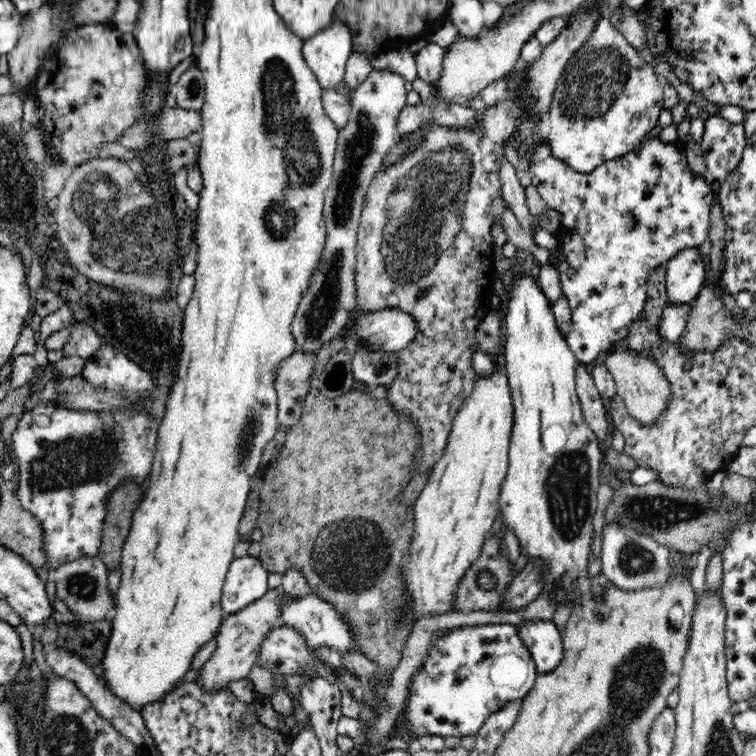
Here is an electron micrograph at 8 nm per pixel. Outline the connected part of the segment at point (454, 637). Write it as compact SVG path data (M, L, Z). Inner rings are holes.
M507 623L498 624L484 624L484 625L474 625L474 626L460 626L458 628L453 628L448 630L442 636L432 636L430 638L430 648L428 648L428 658L422 662L422 666L414 672L410 684L408 684L408 694L406 694L406 701L404 706L406 706L400 713L401 722L399 730L405 732L406 738L412 736L424 736L427 734L434 734L442 737L446 736L472 736L476 735L480 730L480 727L484 724L484 721L495 712L498 712L501 708L504 708L508 703L514 701L520 701L523 699L530 689L534 686L537 675L537 666L528 652L526 646L519 637L517 627Z

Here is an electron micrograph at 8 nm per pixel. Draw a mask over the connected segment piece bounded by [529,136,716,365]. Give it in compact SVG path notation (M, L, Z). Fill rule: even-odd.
M658 136L646 139L632 152L606 161L589 173L578 172L554 157L548 140L544 140L533 150L529 171L531 184L547 206L562 215L561 228L556 233L563 253L563 268L558 269L558 274L563 296L572 311L572 329L566 343L579 364L599 363L611 350L623 345L629 327L640 316L652 270L686 248L702 246L708 239L710 212L716 201L714 186L690 168L682 150Z

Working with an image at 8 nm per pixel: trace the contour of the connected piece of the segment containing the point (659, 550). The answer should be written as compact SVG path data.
M604 524L602 535L602 549L600 558L602 561L603 575L620 590L642 590L642 588L660 588L666 584L666 580L672 574L674 562L671 550L662 544L658 544L652 537L641 534L623 526L623 524Z

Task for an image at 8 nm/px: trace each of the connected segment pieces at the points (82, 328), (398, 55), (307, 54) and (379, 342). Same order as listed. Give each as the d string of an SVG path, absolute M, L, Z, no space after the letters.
M85 322L72 324L71 338L62 349L65 357L76 356L82 359L90 359L102 346L102 338Z
M409 49L387 51L384 54L369 56L371 67L376 70L391 70L412 82L418 76L416 54Z
M339 20L303 42L303 59L323 89L337 89L343 82L351 42L349 27Z
M396 308L358 313L355 324L344 348L351 358L359 345L370 350L384 350L385 354L394 353L406 348L418 334L418 324L413 316Z

